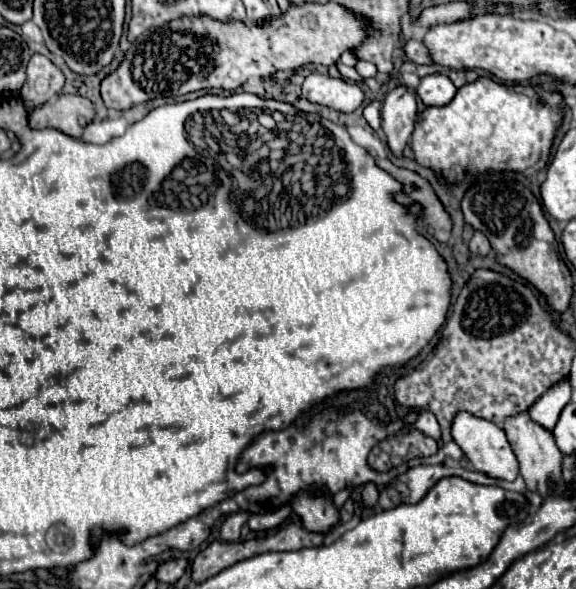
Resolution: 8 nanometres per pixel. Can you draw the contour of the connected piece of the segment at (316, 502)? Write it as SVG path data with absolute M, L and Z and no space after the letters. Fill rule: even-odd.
M301 491L291 501L291 507L303 519L305 529L311 533L327 533L339 523L339 511L327 495L313 497L307 491Z

